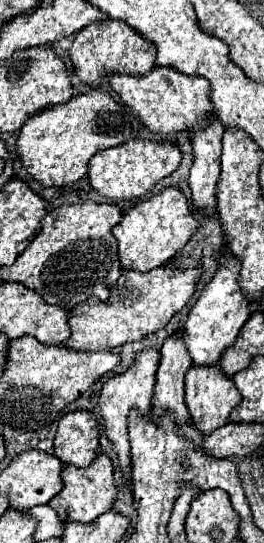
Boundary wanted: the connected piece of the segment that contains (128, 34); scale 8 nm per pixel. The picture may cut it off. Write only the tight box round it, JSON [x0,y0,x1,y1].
[69,20,155,86]

